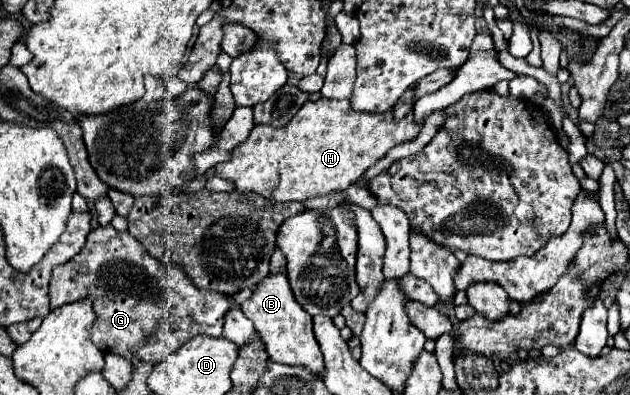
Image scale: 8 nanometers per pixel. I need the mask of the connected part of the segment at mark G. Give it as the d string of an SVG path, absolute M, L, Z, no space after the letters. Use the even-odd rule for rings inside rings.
M111 225L99 227L87 235L87 243L83 251L79 251L69 263L59 265L53 269L51 285L49 285L49 297L51 307L61 307L65 303L73 303L85 297L99 299L99 319L91 327L91 337L97 343L97 347L105 353L117 353L127 357L129 351L135 347L135 353L143 357L145 361L159 363L173 351L177 351L183 343L187 343L195 335L213 335L219 337L223 329L223 317L225 313L235 307L227 295L215 293L215 291L199 291L181 269L169 269L161 261L147 255L145 247L137 239L133 239L129 233L117 233ZM171 317L173 333L157 333L159 319Z

